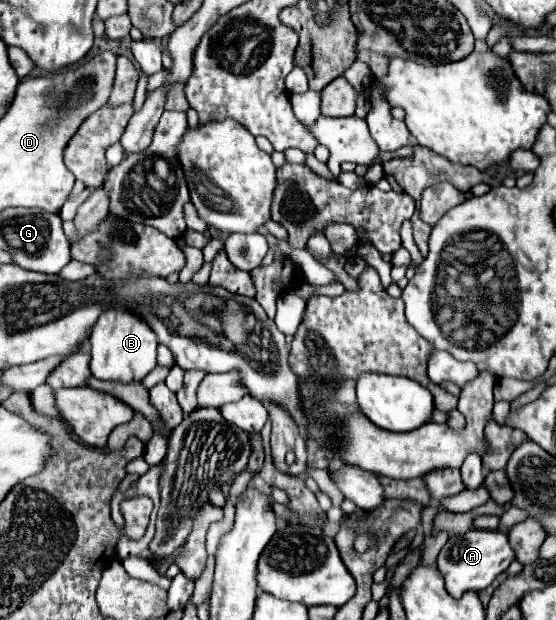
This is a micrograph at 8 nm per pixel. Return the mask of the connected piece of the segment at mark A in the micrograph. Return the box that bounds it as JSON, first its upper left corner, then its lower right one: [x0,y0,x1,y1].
[436,529,516,599]

